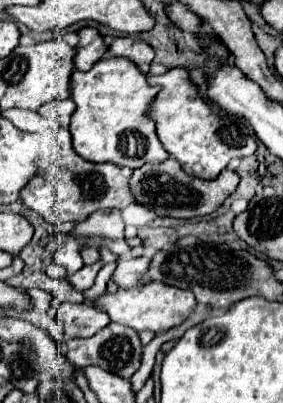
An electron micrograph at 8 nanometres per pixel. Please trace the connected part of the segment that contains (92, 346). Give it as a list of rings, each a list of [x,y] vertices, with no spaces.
[[[116,322],[108,324],[106,328],[102,328],[92,338],[82,338],[82,340],[76,338],[76,340],[66,342],[66,358],[74,366],[78,366],[78,368],[100,366],[108,372],[114,372],[114,374],[122,376],[122,378],[130,378],[140,368],[140,354],[142,354],[142,344],[138,340],[138,334],[132,328],[120,326]]]

